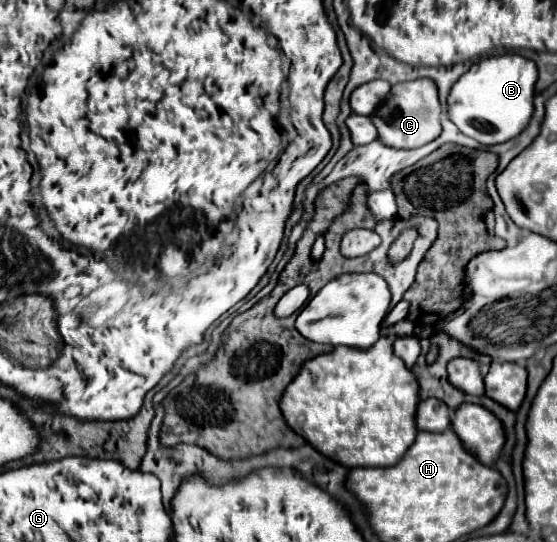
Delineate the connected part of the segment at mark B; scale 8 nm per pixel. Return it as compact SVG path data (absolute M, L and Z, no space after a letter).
M521 55L487 57L471 65L461 79L451 87L447 105L449 119L461 133L479 141L481 145L503 143L519 135L533 115L533 87L537 81L537 67Z

